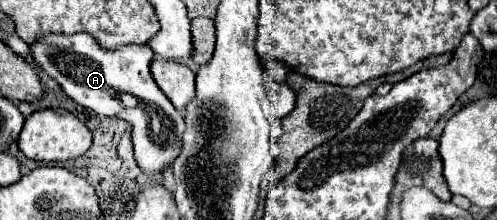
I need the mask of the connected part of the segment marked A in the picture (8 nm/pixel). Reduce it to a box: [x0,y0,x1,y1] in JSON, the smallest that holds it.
[32,33,186,173]

